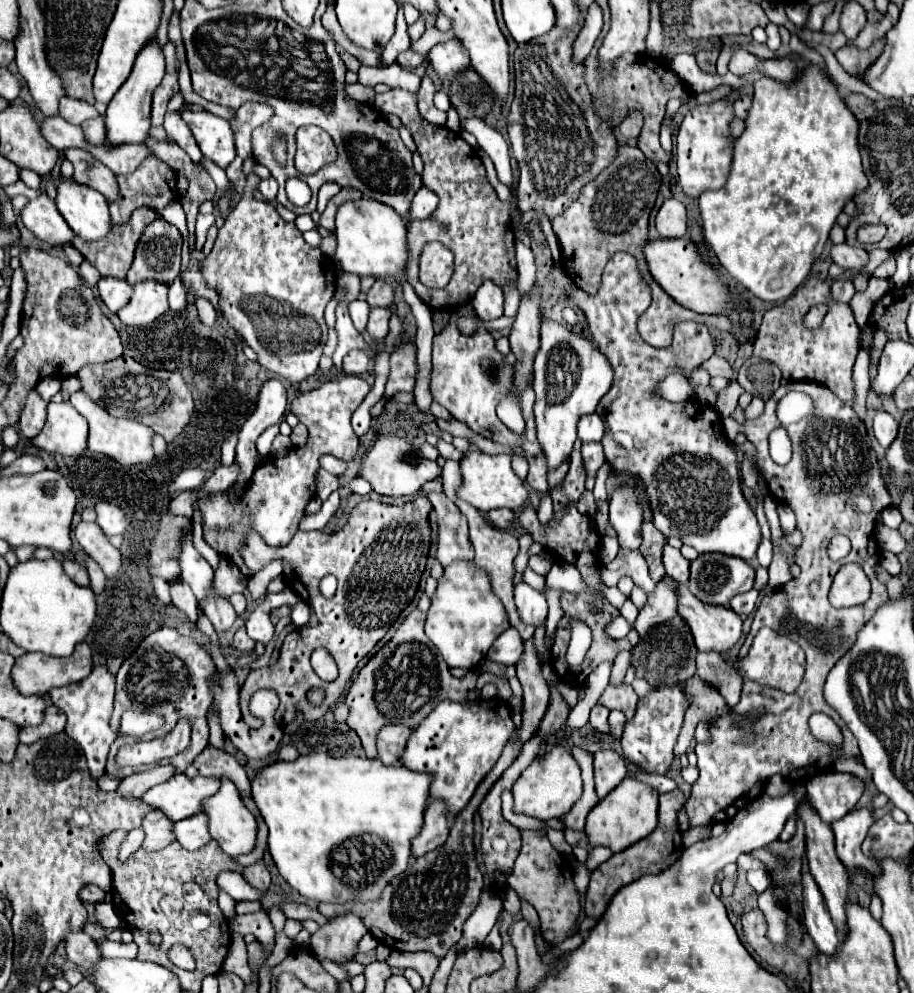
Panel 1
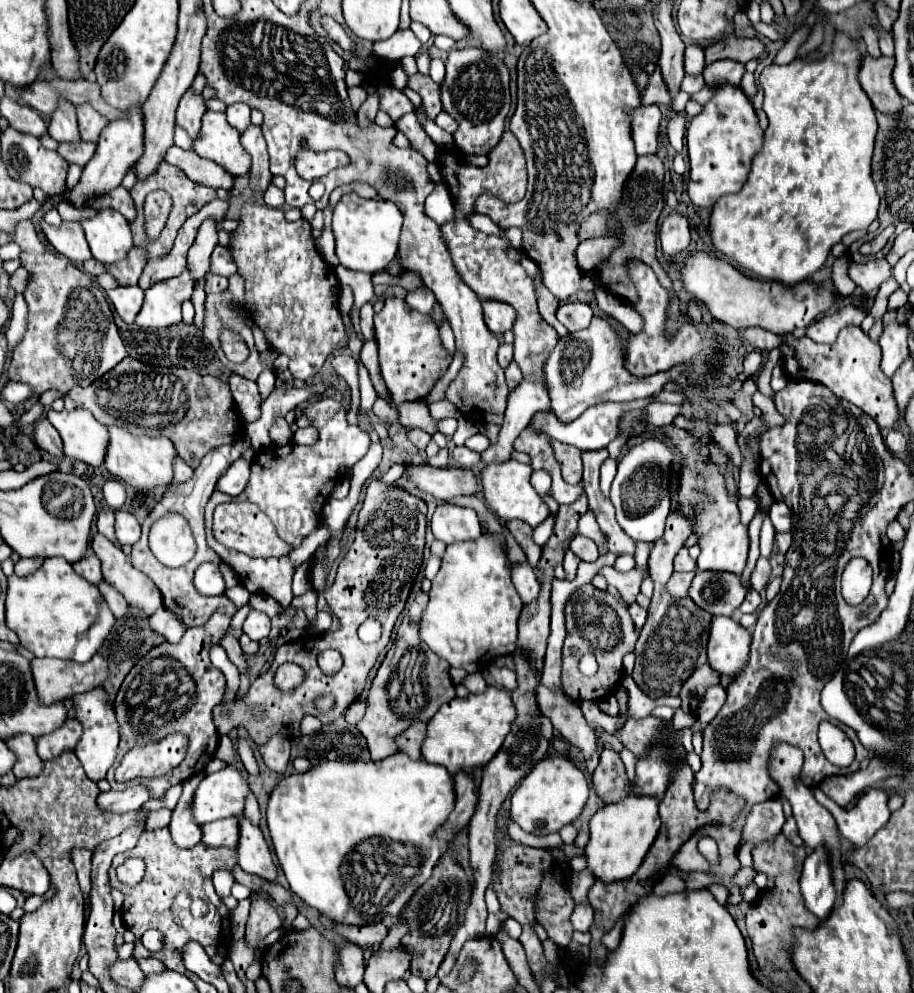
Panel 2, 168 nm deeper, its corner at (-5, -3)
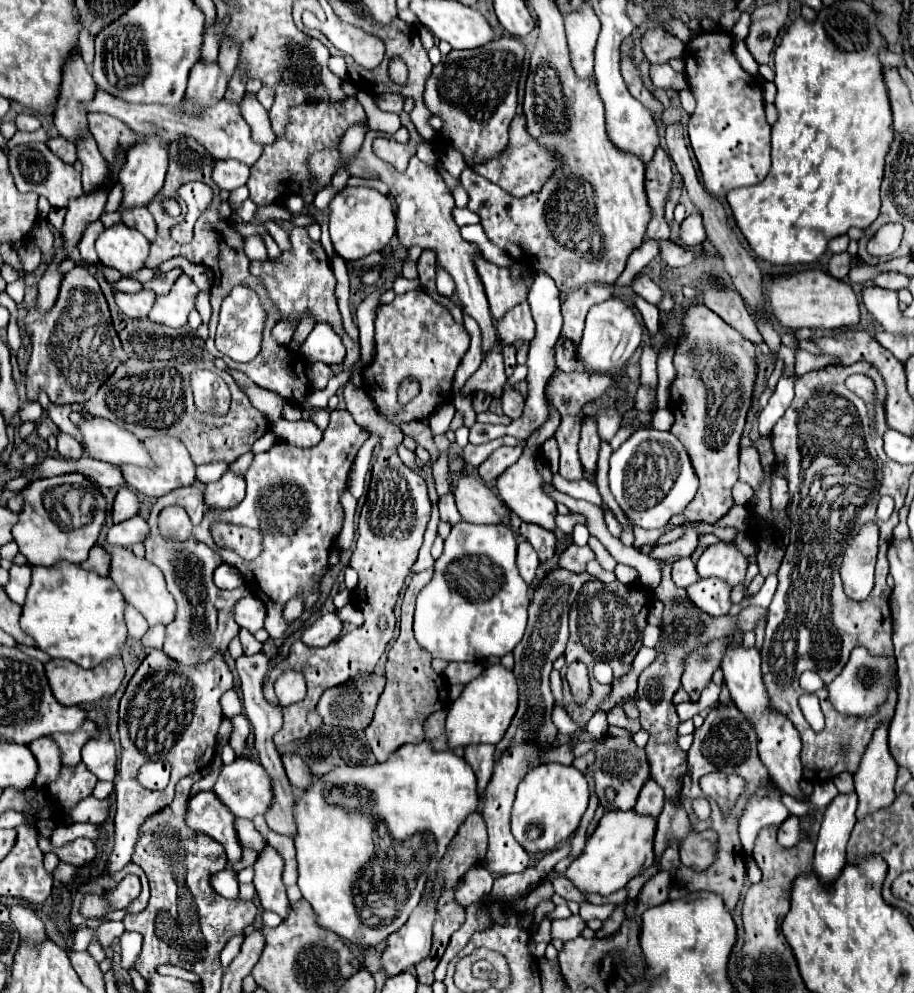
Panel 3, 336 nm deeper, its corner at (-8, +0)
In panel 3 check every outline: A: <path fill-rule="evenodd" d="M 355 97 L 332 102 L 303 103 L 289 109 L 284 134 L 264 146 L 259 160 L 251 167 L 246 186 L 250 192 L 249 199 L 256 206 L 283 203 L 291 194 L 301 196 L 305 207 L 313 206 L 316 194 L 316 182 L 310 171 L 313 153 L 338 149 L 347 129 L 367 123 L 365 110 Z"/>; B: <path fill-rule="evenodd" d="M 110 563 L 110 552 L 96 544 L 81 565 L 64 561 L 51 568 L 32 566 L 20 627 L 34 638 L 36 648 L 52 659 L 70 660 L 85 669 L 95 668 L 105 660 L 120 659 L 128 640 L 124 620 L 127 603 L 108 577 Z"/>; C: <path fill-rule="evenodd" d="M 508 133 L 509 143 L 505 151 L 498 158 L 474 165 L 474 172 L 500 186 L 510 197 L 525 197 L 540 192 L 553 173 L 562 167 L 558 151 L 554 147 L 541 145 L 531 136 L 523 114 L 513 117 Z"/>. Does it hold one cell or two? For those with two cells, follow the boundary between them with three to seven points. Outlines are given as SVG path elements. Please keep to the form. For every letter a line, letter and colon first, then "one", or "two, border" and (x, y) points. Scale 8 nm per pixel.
A: one
B: two, border (80, 566), (94, 572), (107, 577)
C: one

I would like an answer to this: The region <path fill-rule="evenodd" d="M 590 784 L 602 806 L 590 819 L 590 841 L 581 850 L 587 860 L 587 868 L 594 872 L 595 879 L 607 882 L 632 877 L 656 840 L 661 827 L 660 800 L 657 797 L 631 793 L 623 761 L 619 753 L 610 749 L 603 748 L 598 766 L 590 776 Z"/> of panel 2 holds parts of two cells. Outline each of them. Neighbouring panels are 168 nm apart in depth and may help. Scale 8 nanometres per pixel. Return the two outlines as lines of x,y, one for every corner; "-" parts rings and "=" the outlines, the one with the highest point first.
603,748
598,766
590,776
590,784
605,804
618,802
631,793
625,766
619,753
=
633,793
612,804
602,803
601,808
590,819
590,841
581,850
587,860
587,868
594,872
595,879
618,881
636,873
661,827
659,805
660,800
657,797

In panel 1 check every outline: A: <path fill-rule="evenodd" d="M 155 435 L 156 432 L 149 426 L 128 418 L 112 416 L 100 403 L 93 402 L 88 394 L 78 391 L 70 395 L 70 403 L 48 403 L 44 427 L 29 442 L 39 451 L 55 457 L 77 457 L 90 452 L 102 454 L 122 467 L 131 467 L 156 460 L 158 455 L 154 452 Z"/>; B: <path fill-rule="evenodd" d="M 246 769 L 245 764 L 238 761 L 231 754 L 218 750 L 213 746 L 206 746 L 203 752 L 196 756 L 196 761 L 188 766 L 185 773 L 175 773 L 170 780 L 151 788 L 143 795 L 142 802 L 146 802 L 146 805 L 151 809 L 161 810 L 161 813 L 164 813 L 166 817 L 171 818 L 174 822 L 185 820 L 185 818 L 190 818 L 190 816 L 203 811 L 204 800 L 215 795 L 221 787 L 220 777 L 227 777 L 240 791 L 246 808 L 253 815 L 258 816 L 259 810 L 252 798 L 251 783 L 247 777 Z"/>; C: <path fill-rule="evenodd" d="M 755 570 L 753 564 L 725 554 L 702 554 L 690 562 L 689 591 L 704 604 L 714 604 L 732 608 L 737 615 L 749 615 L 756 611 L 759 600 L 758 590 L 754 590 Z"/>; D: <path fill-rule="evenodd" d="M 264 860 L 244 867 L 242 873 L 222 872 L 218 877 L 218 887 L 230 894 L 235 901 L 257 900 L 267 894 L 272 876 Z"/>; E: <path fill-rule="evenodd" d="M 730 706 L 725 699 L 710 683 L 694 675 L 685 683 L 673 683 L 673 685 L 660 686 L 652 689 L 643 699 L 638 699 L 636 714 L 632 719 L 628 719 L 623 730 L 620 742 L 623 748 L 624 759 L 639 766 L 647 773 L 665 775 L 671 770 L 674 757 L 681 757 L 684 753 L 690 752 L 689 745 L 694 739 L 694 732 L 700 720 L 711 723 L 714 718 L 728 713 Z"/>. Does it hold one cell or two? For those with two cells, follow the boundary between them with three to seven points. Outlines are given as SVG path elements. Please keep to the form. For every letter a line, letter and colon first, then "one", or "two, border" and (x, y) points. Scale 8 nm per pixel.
A: two, border (69, 403), (85, 418), (87, 423), (88, 451)
B: two, border (183, 773), (190, 776), (219, 777)
C: two, border (752, 589), (735, 595), (729, 601), (730, 606)
D: two, border (242, 873), (242, 877), (262, 895)
E: two, border (684, 683), (683, 692), (688, 699), (688, 705), (673, 747), (675, 755)

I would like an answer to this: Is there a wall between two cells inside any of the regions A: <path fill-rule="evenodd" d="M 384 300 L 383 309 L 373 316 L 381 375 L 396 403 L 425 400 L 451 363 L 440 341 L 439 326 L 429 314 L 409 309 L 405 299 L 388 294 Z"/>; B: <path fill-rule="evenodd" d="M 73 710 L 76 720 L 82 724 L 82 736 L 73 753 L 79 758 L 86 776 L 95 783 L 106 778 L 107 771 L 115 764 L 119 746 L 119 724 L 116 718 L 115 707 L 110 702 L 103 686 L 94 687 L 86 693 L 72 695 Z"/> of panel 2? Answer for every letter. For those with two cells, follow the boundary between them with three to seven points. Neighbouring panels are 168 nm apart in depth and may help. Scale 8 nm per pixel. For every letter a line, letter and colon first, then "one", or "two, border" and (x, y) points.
A: one
B: one

